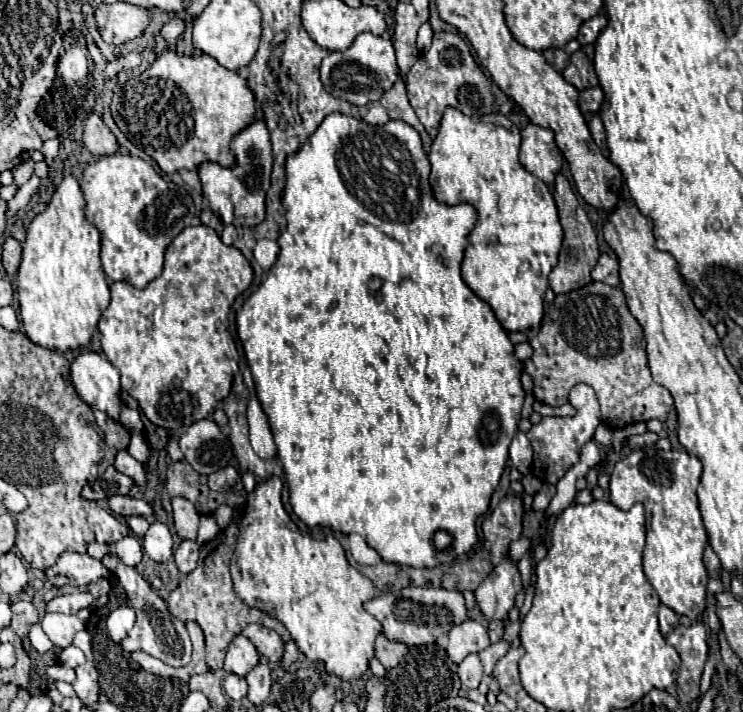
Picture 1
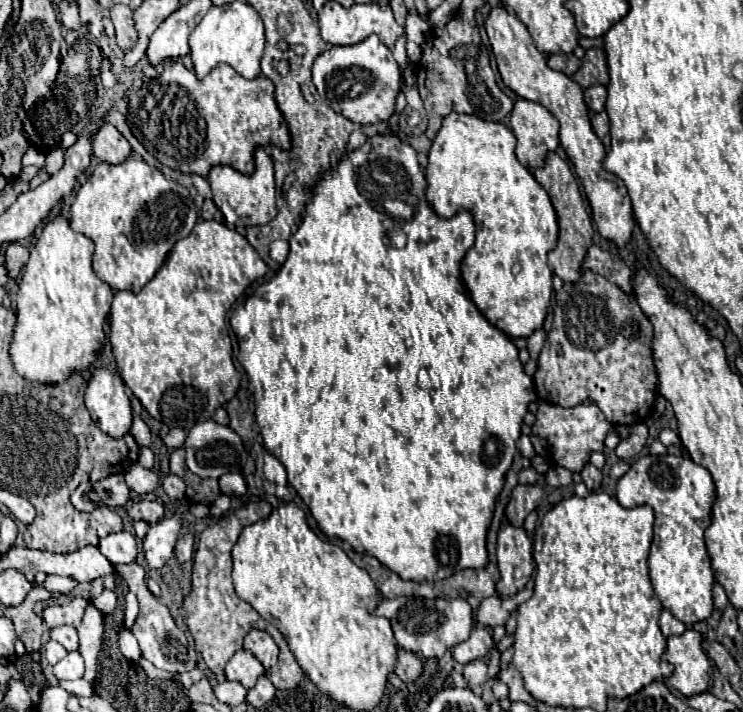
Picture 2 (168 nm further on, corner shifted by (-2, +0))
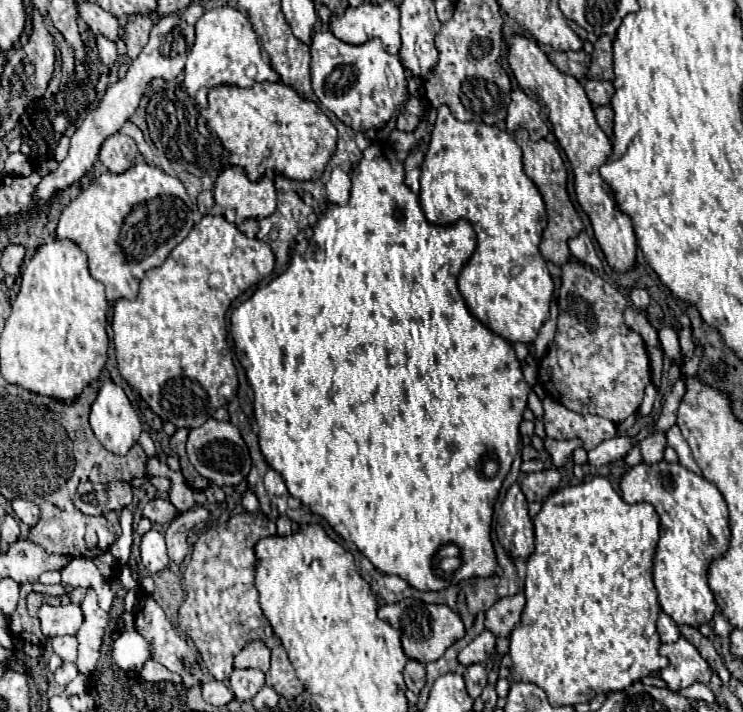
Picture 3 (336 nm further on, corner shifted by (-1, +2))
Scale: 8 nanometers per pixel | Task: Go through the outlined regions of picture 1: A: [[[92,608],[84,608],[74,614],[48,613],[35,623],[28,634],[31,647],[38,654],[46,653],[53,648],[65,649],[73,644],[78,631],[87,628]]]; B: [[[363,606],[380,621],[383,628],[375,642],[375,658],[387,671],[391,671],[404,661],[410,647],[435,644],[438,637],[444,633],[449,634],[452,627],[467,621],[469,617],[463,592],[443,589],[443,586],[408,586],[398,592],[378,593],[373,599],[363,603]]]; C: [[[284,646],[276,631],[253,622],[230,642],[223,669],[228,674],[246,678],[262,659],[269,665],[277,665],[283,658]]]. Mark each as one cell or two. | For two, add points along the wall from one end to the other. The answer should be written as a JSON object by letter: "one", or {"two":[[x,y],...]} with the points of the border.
{"A":{"two":[[40,622],[43,632],[55,647]]},"B":{"two":[[382,634],[391,640],[402,642],[408,648]]},"C":{"two":[[240,634],[251,643],[262,658]]}}

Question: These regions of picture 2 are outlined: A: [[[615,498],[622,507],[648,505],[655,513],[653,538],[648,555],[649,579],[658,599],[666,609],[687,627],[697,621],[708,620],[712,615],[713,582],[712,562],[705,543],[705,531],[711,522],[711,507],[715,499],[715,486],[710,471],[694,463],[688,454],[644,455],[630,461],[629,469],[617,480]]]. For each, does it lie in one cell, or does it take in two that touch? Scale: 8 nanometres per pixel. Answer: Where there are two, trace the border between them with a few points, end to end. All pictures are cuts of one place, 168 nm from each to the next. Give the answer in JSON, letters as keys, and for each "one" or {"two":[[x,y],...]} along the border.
{"A":"one"}

